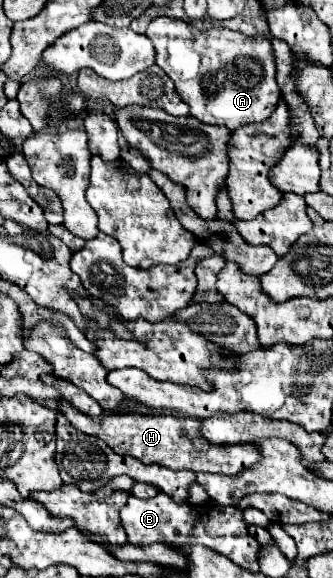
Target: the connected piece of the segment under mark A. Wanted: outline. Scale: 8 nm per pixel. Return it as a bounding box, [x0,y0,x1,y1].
[146,19,282,131]

